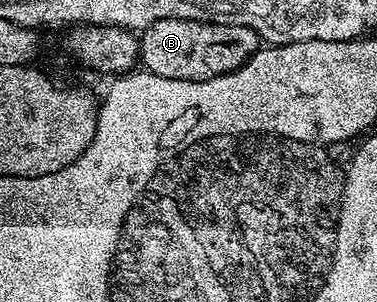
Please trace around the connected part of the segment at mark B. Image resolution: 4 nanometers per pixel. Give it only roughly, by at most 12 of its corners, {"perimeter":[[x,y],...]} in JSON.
{"perimeter":[[165,19],[143,27],[141,66],[208,81],[259,50],[244,25]]}

